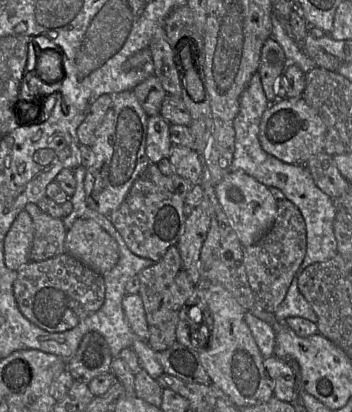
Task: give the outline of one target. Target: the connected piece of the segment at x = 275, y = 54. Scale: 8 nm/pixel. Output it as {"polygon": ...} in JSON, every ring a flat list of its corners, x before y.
{"polygon":[[268,38,261,50,259,73,264,93,269,102,279,99,275,93,277,79,285,69,285,53,280,44,273,38]]}

